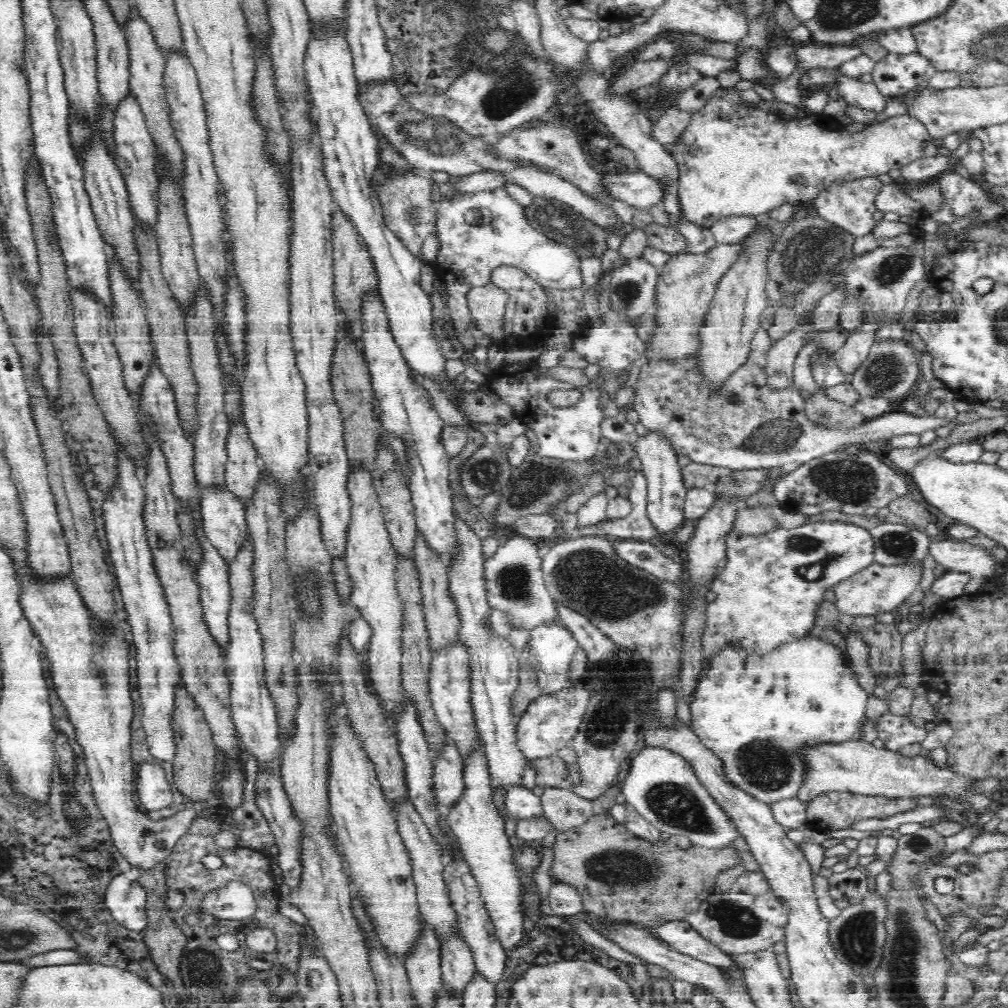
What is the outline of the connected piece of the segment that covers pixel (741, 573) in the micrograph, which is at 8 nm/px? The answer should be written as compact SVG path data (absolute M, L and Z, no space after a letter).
M814 520L796 528L780 529L758 539L739 539L728 534L725 556L728 559L722 576L711 587L717 596L707 608L708 627L702 636L703 656L711 655L727 644L750 652L768 652L781 644L808 637L817 627L817 617L828 594L845 580L876 563L876 545L872 533L858 524L842 520Z

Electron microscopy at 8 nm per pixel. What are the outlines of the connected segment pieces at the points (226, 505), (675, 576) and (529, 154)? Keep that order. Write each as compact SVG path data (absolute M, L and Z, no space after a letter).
M202 490L202 522L210 544L228 566L249 544L246 515L241 504L225 490Z
M610 538L609 545L618 558L642 568L662 579L678 581L685 566L677 559L666 557L657 543L632 539Z
M556 119L546 124L540 124L539 128L515 129L514 131L510 131L505 137L498 140L494 144L494 147L496 147L498 155L506 158L516 158L521 162L536 165L556 173L562 178L578 185L588 195L604 201L608 205L612 204L612 200L603 193L601 186L599 186L601 174L596 173L596 170L588 165L577 138L578 134L570 122L562 123L562 121Z

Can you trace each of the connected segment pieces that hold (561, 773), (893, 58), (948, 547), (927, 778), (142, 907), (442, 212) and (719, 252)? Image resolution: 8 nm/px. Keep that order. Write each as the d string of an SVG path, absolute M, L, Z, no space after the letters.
M556 753L534 759L536 765L536 784L538 786L554 786L562 788L573 788L572 776L566 762Z
M917 51L889 52L875 63L871 77L879 93L887 100L909 93L916 86L926 86L926 82L934 74L936 71L930 61Z
M952 538L932 542L929 552L946 570L969 575L971 584L968 590L975 592L996 574L998 566L1004 564L1005 555L1004 551L996 548L984 548L968 540Z
M865 740L844 744L826 744L814 748L813 751L806 752L806 760L812 767L812 772L808 772L808 782L806 786L800 790L797 798L802 805L808 805L815 796L830 791L850 791L853 793L863 794L866 796L884 796L888 798L946 798L956 802L964 802L968 804L972 800L974 794L986 794L986 792L978 792L980 779L976 775L970 773L961 773L950 767L950 764L938 766L936 760L932 756L928 757L926 752L922 752L915 757L904 756L898 751L890 751L874 747Z
M118 876L106 893L105 905L110 914L126 928L143 932L150 926L146 910L147 893L134 876Z
M504 184L454 200L438 200L433 202L433 207L437 216L435 230L441 242L433 268L435 274L447 284L448 314L454 321L456 332L469 330L471 318L465 301L466 292L488 286L500 267L510 266L526 271L551 290L582 286L580 258L576 251L534 228L526 218L526 207L514 199Z
M749 240L714 246L702 254L678 253L670 258L657 278L656 331L648 346L647 361L685 359L698 348L698 330L718 284L748 254Z

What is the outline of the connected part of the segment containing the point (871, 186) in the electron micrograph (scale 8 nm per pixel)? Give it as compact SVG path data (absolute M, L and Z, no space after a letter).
M870 178L870 180L856 180L850 184L842 184L842 186L832 187L829 191L822 192L817 199L811 201L811 207L816 212L828 219L831 223L838 224L839 227L846 229L848 232L856 236L868 236L872 234L872 230L876 226L876 203L875 196L880 194L880 190L885 184L878 178Z

